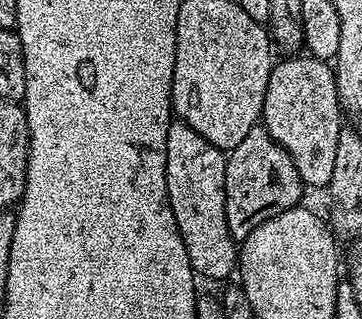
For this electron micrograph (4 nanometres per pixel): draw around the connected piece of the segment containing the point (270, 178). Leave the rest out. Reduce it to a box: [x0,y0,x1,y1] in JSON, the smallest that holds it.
[225,125,303,240]

